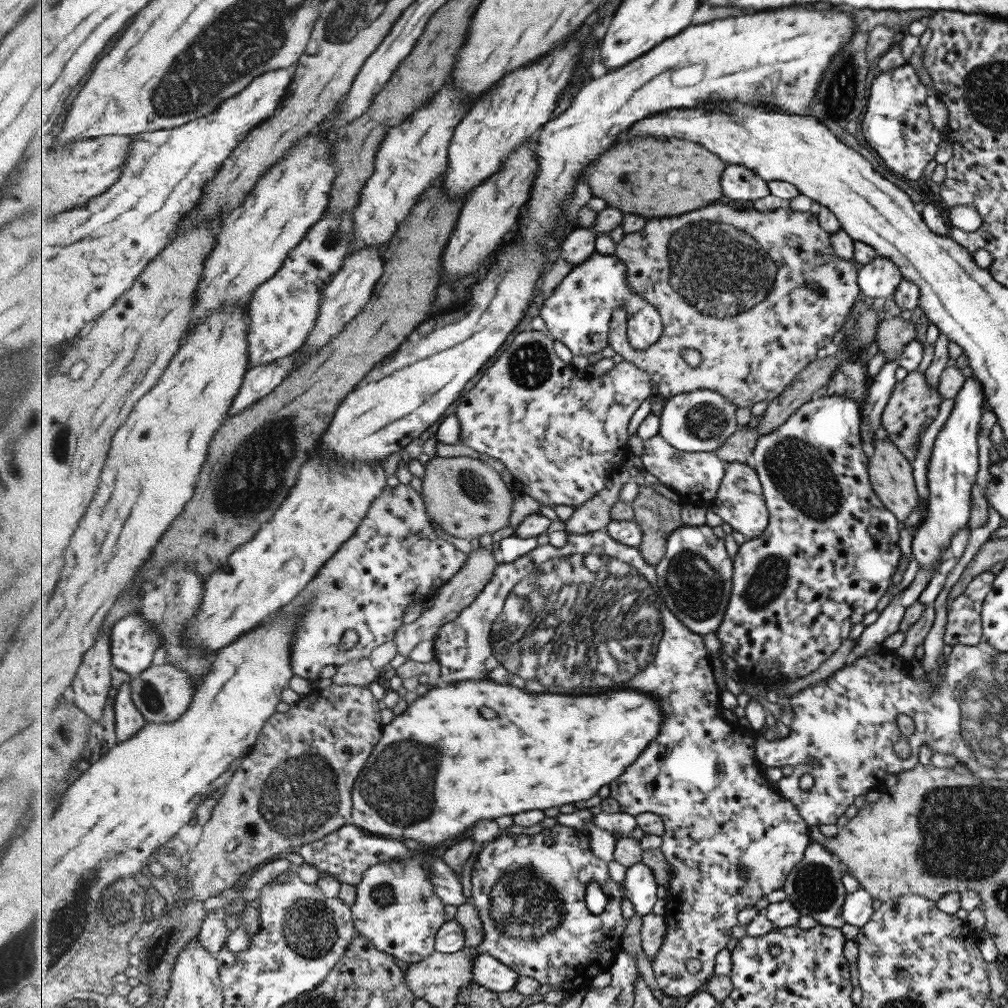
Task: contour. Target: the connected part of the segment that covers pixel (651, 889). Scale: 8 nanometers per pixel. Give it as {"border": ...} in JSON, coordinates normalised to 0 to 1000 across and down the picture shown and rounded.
{"border":[[[639,855],[629,857],[623,862],[619,877],[620,881],[623,881],[623,891],[628,895],[631,905],[638,910],[647,906],[651,895],[655,895],[655,877],[647,860]]]}

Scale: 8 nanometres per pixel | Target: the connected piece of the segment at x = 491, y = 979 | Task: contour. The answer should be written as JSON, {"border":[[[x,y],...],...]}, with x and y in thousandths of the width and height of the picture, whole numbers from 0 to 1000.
{"border":[[[478,943],[470,951],[472,956],[471,973],[495,985],[504,984],[514,979],[518,966],[500,956],[487,945]]]}

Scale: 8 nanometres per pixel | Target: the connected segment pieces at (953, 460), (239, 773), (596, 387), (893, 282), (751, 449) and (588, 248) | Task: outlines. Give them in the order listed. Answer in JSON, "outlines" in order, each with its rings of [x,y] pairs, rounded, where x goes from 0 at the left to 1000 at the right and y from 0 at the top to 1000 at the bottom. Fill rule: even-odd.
{"outlines":[[[[958,374],[952,389],[947,393],[947,403],[940,418],[935,423],[928,435],[922,460],[920,462],[920,480],[922,494],[920,500],[919,516],[911,523],[905,535],[905,552],[909,554],[912,562],[917,563],[933,563],[939,545],[943,542],[944,532],[961,522],[962,500],[964,500],[964,487],[962,484],[968,480],[970,466],[972,466],[970,446],[970,424],[975,411],[974,401],[977,395],[974,381],[968,375]]],[[[335,678],[324,684],[312,685],[287,705],[270,710],[262,720],[254,741],[233,765],[232,774],[217,794],[209,814],[202,820],[198,835],[189,845],[184,869],[188,872],[189,883],[195,893],[204,894],[225,883],[232,883],[236,875],[244,871],[244,865],[250,865],[250,861],[256,861],[268,851],[351,818],[350,786],[380,733],[382,720],[379,710],[379,698],[366,682]]],[[[530,327],[527,329],[516,329],[508,342],[484,365],[476,379],[468,387],[465,387],[464,393],[460,393],[460,398],[455,403],[453,411],[455,412],[456,420],[458,420],[458,440],[498,457],[505,466],[510,468],[509,472],[512,472],[512,476],[520,480],[520,487],[522,489],[526,488],[526,492],[529,492],[540,502],[548,504],[550,502],[567,502],[572,504],[587,496],[592,490],[595,490],[603,482],[606,473],[611,468],[618,467],[621,463],[621,458],[623,458],[623,454],[627,450],[627,444],[623,440],[625,438],[627,415],[635,407],[635,403],[639,402],[641,395],[653,394],[653,391],[650,377],[647,376],[645,369],[627,358],[619,355],[605,369],[596,373],[589,373],[584,371],[582,367],[569,366],[563,358],[558,356],[551,345],[552,341],[553,338],[545,329],[532,329]]],[[[869,253],[864,261],[855,264],[852,284],[859,295],[877,296],[886,292],[896,278],[891,263],[885,257]]],[[[735,423],[733,428],[712,446],[712,451],[723,460],[726,458],[746,459],[754,435],[752,424]]],[[[570,225],[564,230],[563,236],[558,239],[553,255],[565,258],[569,266],[579,260],[583,260],[586,254],[593,250],[593,230],[588,225]]]]}

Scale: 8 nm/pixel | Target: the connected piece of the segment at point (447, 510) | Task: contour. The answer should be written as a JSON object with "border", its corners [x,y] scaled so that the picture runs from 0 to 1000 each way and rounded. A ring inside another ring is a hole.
{"border":[[[464,452],[430,454],[424,460],[420,493],[424,506],[429,511],[429,518],[436,520],[442,529],[465,537],[470,534],[475,535],[478,530],[484,530],[484,528],[489,530],[506,522],[506,512],[510,508],[510,490],[500,478],[498,470],[482,457]]]}

